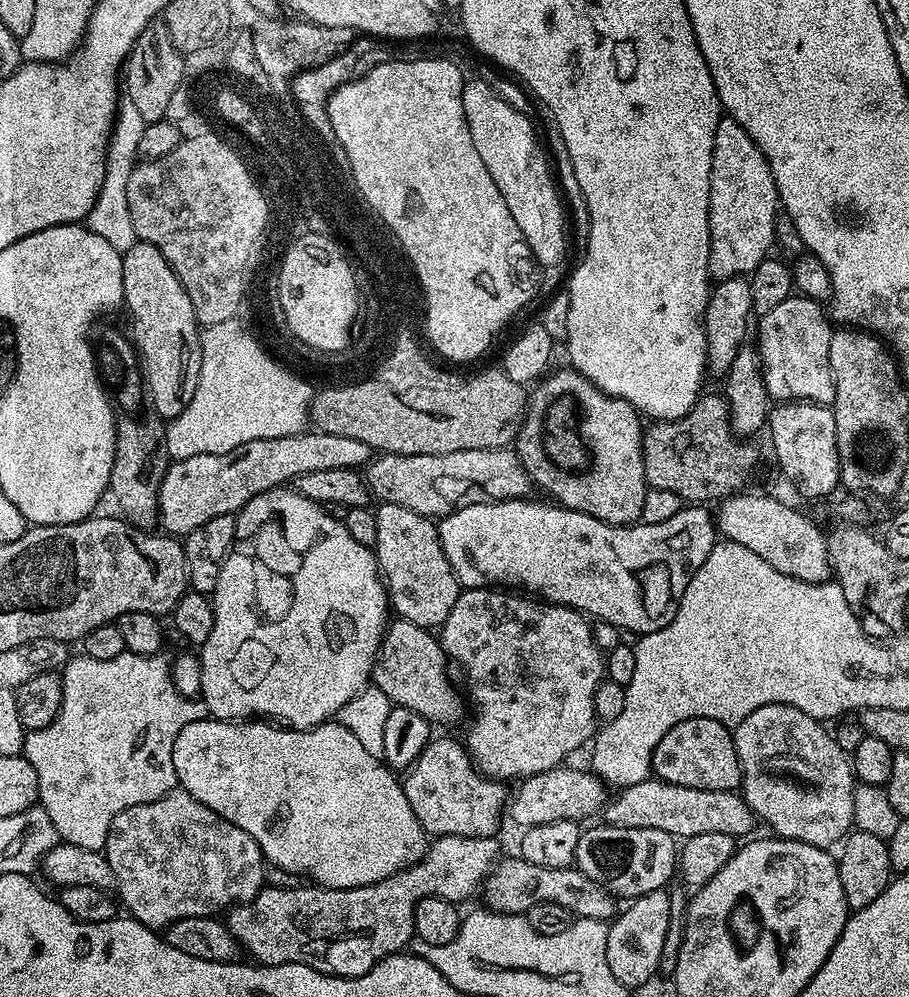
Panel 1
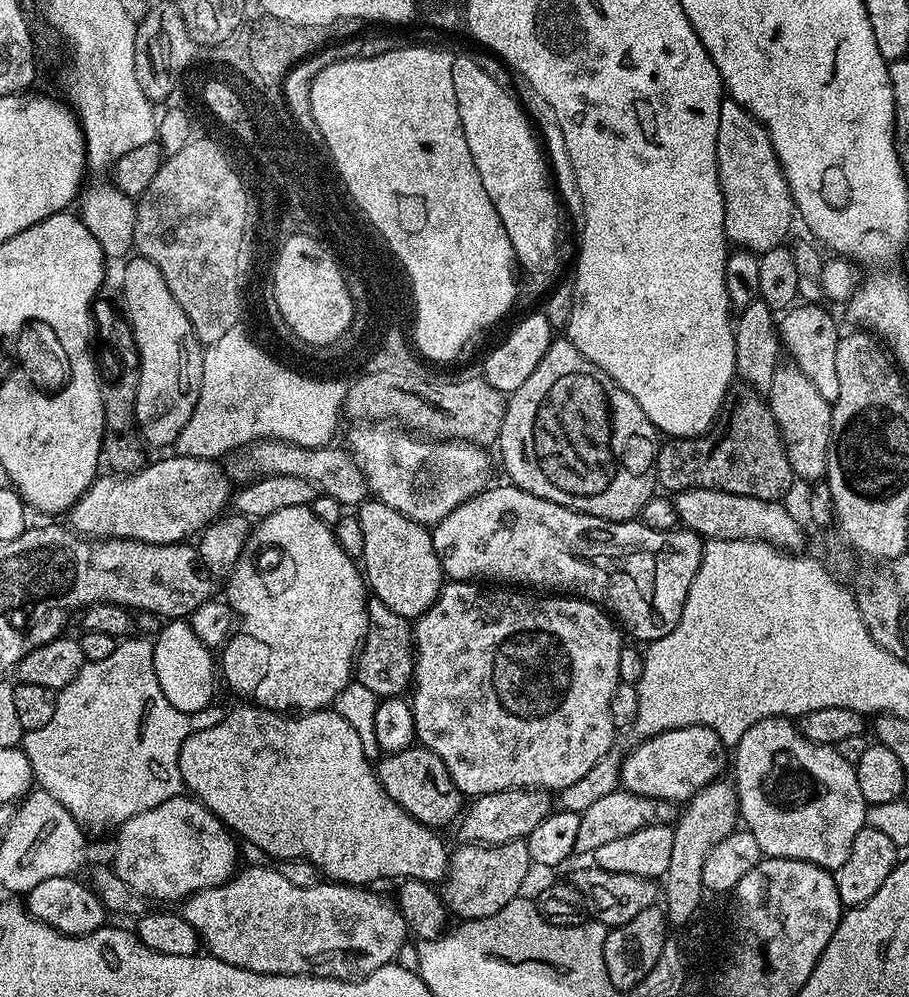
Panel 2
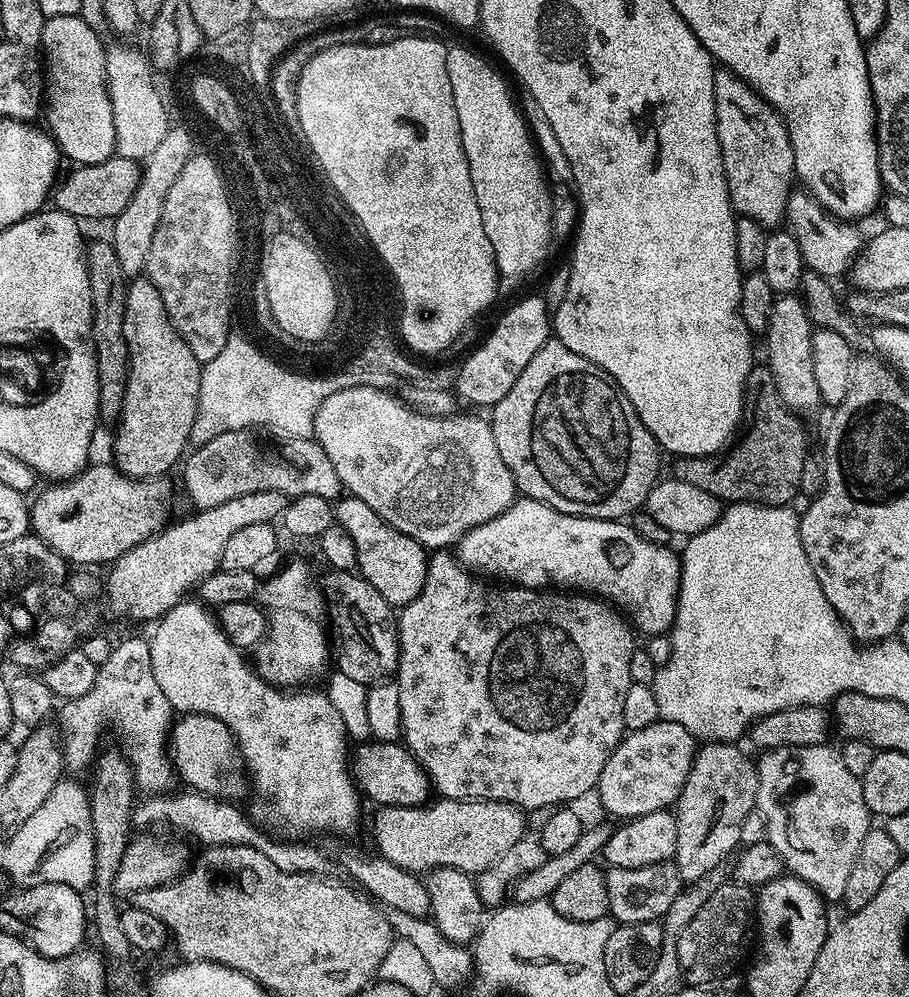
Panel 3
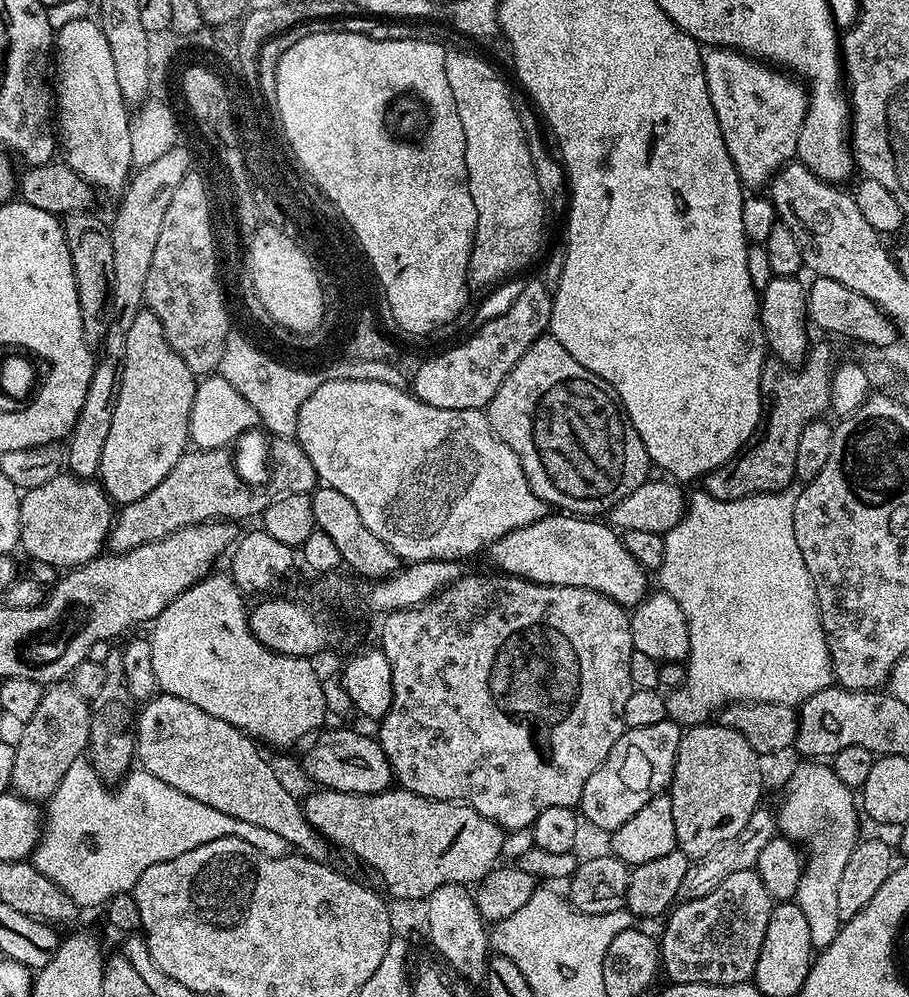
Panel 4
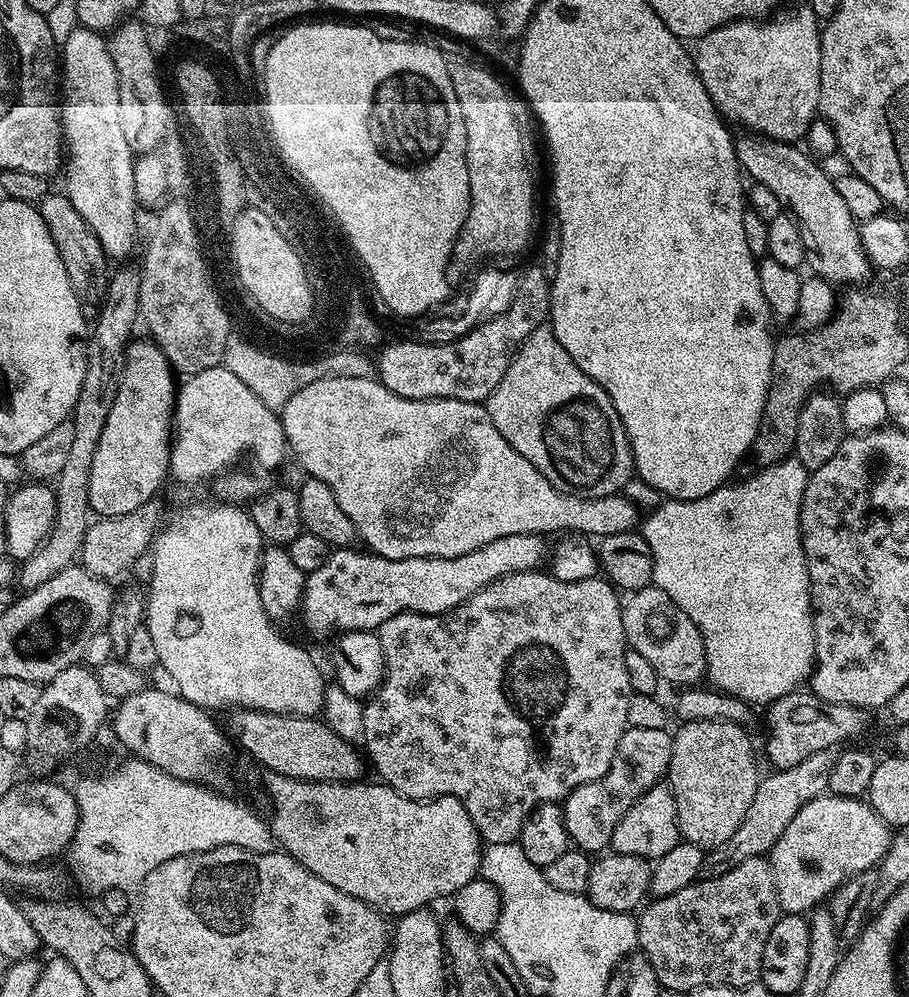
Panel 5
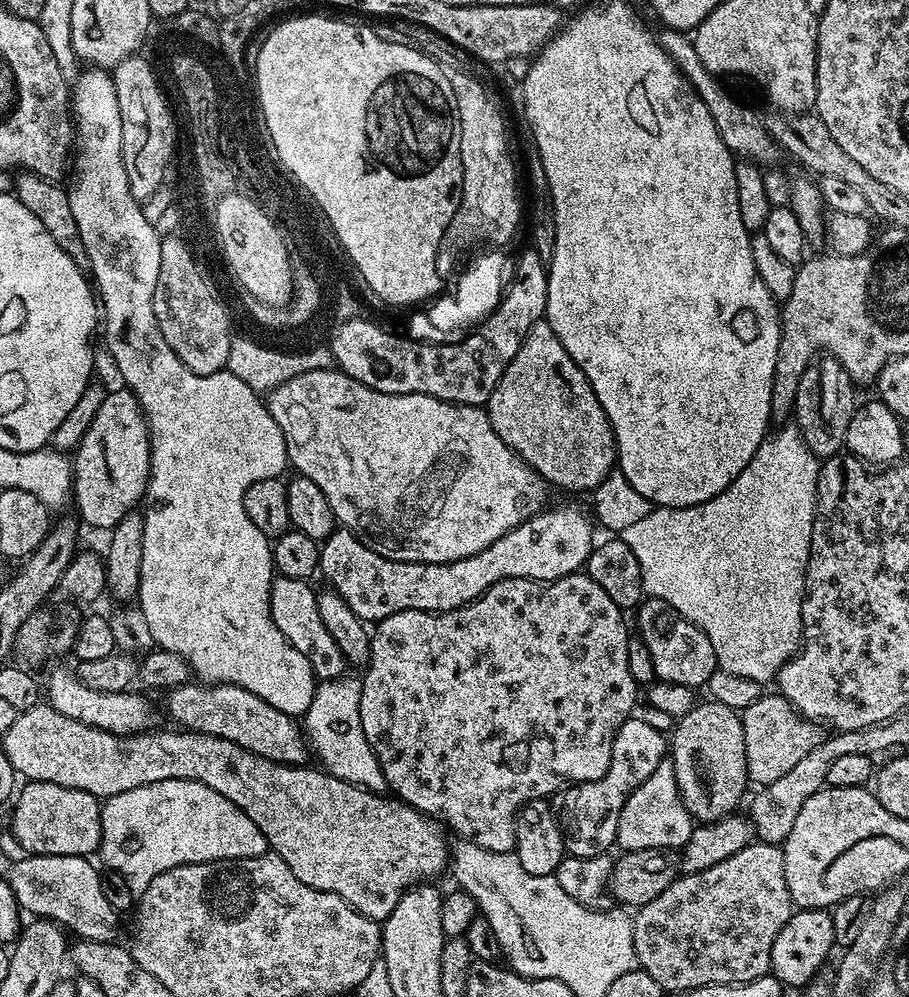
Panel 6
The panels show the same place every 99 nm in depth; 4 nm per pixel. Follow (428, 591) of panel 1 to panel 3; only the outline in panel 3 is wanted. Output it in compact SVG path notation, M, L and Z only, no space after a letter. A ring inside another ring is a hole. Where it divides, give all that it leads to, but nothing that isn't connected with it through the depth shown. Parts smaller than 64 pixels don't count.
M351 494L335 501L334 520L344 527L350 538L354 538L359 575L370 582L370 586L374 586L374 590L378 590L393 609L399 610L418 598L428 573L429 553L423 544L391 528L378 514L374 514L374 510L370 510L370 506L366 506L366 502Z

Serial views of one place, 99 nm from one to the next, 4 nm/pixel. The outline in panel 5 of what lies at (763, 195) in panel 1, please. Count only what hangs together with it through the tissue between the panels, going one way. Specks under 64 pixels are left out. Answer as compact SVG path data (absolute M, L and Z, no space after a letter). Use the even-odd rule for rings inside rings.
M807 3L797 8L781 7L767 18L735 20L701 36L694 44L698 78L706 86L706 94L716 103L725 121L741 124L741 129L769 140L796 144L808 134L808 127L820 111L820 33L821 25Z

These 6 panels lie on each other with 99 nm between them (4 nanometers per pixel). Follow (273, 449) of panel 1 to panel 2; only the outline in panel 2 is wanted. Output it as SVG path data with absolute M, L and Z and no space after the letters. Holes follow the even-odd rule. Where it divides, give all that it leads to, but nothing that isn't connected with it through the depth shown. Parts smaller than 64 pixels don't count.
M169 454L165 460L156 460L145 463L143 470L131 474L105 474L97 475L96 481L88 487L85 492L80 495L78 502L73 504L70 509L70 527L73 532L79 532L80 535L89 538L115 538L117 540L137 540L143 544L179 544L187 541L189 538L195 537L197 534L204 531L213 520L217 519L225 511L223 509L230 504L230 492L228 496L228 484L230 485L229 477L226 475L225 469L221 467L215 460L195 460L189 456L177 456Z

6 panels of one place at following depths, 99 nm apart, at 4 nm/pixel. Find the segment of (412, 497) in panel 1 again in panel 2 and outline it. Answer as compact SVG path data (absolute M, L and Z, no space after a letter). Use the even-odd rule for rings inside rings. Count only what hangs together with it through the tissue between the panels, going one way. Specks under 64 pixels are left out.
M257 440L255 444L249 444L243 450L237 450L227 457L226 472L233 481L240 480L239 482L251 481L255 476L280 474L306 478L306 482L316 487L317 493L338 498L338 502L345 506L359 506L369 499L368 483L364 481L362 470L351 455L343 447L336 447L307 448L291 444L288 440Z

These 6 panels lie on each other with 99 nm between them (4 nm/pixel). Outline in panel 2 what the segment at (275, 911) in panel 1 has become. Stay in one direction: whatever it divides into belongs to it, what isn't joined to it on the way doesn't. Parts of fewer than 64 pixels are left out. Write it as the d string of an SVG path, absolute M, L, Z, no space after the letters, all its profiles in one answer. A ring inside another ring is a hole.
M511 840L499 846L464 842L461 848L451 853L448 875L442 881L442 895L445 905L453 917L461 921L487 918L502 910L521 895L520 887L533 867L524 840ZM264 864L241 867L226 882L195 892L183 901L183 918L194 926L207 955L251 972L262 970L279 976L322 976L333 980L368 976L382 965L395 961L409 931L393 901L391 904L386 897L372 892L376 890L339 882L294 886L282 878L279 867L268 867Z

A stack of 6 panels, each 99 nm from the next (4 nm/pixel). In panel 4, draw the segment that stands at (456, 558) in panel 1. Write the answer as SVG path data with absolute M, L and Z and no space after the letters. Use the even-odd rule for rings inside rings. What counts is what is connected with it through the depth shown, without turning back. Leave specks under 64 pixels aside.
M546 514L538 522L515 528L493 542L492 560L501 573L510 576L522 576L536 584L594 590L610 597L615 604L635 606L649 595L649 573L634 558L621 533L600 522L575 514Z

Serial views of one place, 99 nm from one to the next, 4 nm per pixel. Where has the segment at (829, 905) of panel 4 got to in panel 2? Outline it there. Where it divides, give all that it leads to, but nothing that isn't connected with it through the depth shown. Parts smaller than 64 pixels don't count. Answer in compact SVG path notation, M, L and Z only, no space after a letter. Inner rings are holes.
M771 716L762 722L754 722L754 726L750 726L750 730L746 730L746 734L742 734L742 738L736 743L734 752L736 752L734 783L740 799L740 820L743 827L754 834L754 842L758 842L761 853L765 857L777 856L787 860L810 862L814 866L829 870L840 868L842 862L846 862L846 858L850 858L850 846L854 842L854 834L858 834L858 830L865 828L870 815L869 805L865 804L862 798L862 790L858 790L858 778L854 765L846 762L846 758L842 758L842 754L838 754L838 750L833 745L816 744L804 736L801 729L787 716Z

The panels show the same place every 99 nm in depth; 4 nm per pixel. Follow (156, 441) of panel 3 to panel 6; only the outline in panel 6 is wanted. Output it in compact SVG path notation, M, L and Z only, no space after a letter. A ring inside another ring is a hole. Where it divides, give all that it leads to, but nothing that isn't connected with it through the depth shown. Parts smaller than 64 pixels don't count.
M120 386L117 392L109 391L105 400L90 422L85 436L74 449L72 460L72 496L76 508L80 511L79 519L92 528L110 530L121 518L137 507L136 504L145 499L148 491L148 475L150 474L150 442L148 441L148 423L140 403L136 401L133 392L127 387Z

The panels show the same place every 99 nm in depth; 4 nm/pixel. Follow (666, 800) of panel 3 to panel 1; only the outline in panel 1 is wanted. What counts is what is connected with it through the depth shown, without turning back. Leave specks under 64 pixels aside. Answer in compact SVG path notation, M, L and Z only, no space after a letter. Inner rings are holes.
M686 718L686 722L678 722L678 726L658 742L652 755L652 770L658 780L694 786L694 790L723 792L737 791L742 775L729 725L714 718Z

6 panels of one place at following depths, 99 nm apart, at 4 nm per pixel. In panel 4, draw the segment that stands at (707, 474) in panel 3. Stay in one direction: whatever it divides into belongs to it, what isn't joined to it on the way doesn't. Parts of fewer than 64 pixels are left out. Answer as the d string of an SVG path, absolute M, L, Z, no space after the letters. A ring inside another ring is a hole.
M813 343L807 356L799 366L789 366L775 358L765 359L760 386L762 389L762 423L750 443L739 454L732 457L722 466L703 477L702 488L715 500L737 500L747 496L757 496L763 492L783 492L789 487L788 483L796 480L794 462L798 458L798 438L802 438L802 430L811 420L821 415L823 408L829 407L832 398L832 374L834 359L832 348L828 344Z

